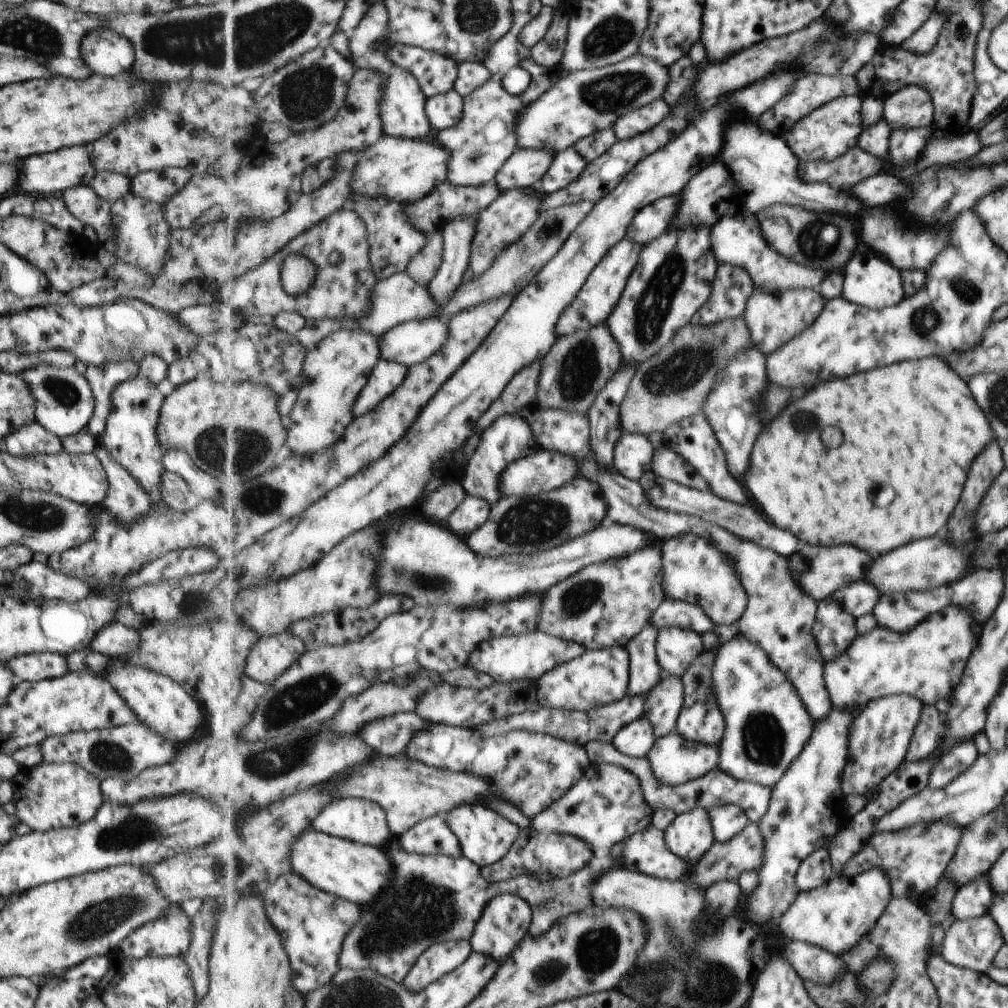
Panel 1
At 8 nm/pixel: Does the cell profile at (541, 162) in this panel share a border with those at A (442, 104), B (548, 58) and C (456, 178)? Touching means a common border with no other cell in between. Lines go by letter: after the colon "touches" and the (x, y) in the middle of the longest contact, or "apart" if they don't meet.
A: apart
B: apart
C: touches (504, 163)

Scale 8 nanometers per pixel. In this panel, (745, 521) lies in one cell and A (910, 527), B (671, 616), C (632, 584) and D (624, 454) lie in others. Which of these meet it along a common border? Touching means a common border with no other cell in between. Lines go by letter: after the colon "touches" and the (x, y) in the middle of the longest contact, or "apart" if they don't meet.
A: touches (787, 530)
B: apart
C: apart
D: touches (646, 474)

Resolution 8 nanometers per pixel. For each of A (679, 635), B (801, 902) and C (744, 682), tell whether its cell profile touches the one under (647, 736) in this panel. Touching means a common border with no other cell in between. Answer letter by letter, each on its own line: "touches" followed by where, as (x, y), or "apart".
A: apart
B: apart
C: apart

